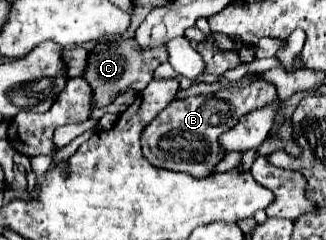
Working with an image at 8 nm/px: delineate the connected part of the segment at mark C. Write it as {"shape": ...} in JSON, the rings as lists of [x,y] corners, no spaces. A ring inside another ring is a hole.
{"shape":[[[113,38],[113,40],[99,40],[87,48],[87,64],[81,78],[91,86],[93,92],[93,108],[103,108],[111,104],[119,94],[127,90],[141,92],[149,82],[159,64],[167,60],[165,48],[141,48],[137,46],[135,38]]]}

